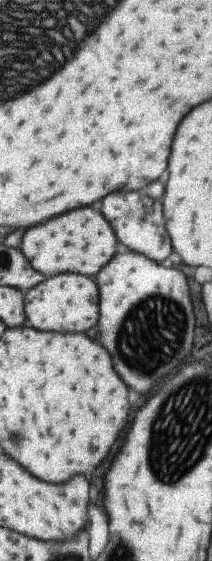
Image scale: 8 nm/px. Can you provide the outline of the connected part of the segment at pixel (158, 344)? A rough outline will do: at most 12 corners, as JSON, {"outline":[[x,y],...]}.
{"outline":[[130,250],[94,277],[100,345],[148,395],[190,353],[186,278]]}

